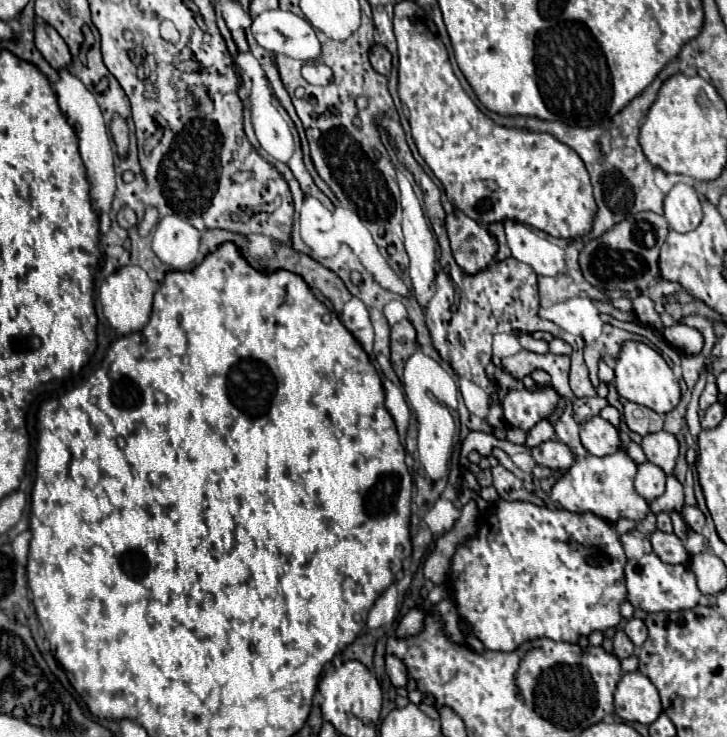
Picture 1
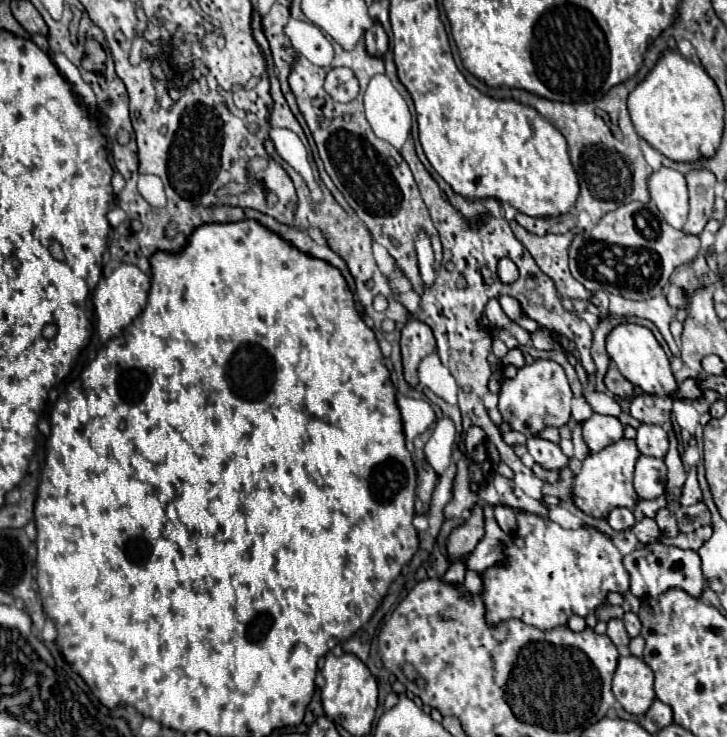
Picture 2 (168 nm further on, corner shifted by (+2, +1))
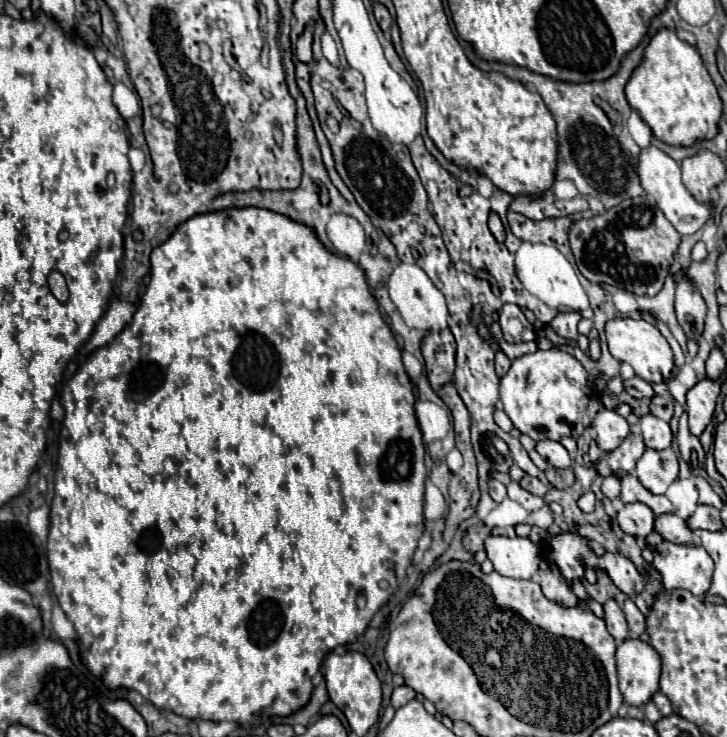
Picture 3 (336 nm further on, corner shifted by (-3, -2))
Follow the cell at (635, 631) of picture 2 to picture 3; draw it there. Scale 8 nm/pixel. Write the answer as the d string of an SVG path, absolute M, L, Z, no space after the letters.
M626 599L624 601L624 615L626 615L626 621L628 621L628 627L634 635L642 635L646 631L646 623L644 623L644 615L640 613L640 609L634 605L632 599Z

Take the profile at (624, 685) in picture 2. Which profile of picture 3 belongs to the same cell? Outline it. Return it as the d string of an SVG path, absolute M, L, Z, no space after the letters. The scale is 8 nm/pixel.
M624 639L616 647L618 683L624 701L642 707L658 691L660 655L642 639Z

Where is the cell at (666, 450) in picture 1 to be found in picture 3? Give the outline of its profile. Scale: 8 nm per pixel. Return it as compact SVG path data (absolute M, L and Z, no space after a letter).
M644 415L640 417L642 425L642 439L644 445L650 449L668 449L672 445L672 431L670 425L654 415Z

